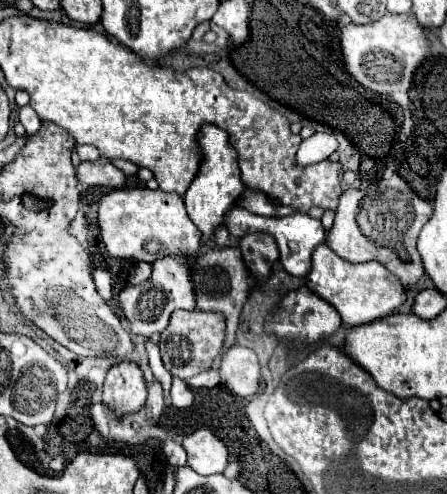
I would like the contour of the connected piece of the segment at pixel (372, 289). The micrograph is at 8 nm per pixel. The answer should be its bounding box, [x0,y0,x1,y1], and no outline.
[305,243,405,325]

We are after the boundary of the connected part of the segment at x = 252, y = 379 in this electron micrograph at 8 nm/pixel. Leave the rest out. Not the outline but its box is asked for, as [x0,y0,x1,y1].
[221,345,259,397]

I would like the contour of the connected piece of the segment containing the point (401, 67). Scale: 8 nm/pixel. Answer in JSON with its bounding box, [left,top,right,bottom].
[339,13,431,83]

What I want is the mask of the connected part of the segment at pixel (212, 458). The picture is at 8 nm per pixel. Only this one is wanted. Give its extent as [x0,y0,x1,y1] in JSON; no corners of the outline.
[183,429,227,475]

